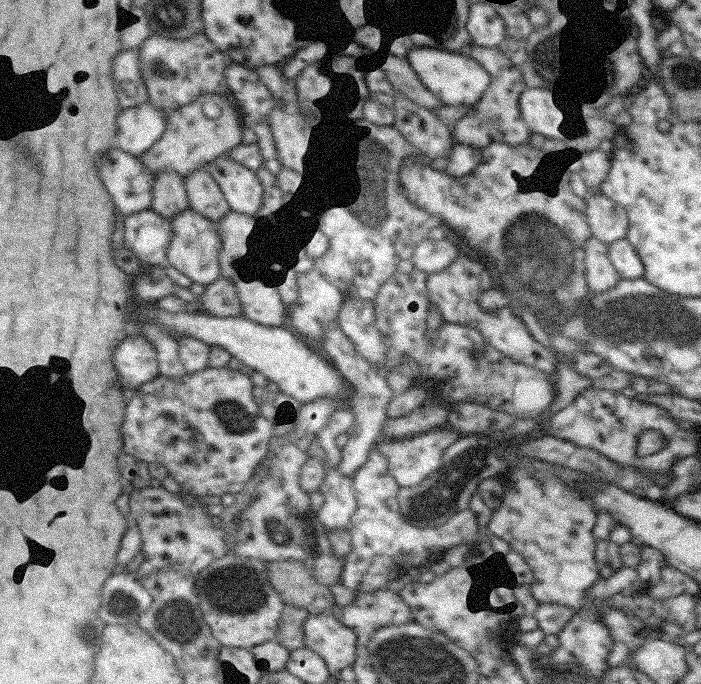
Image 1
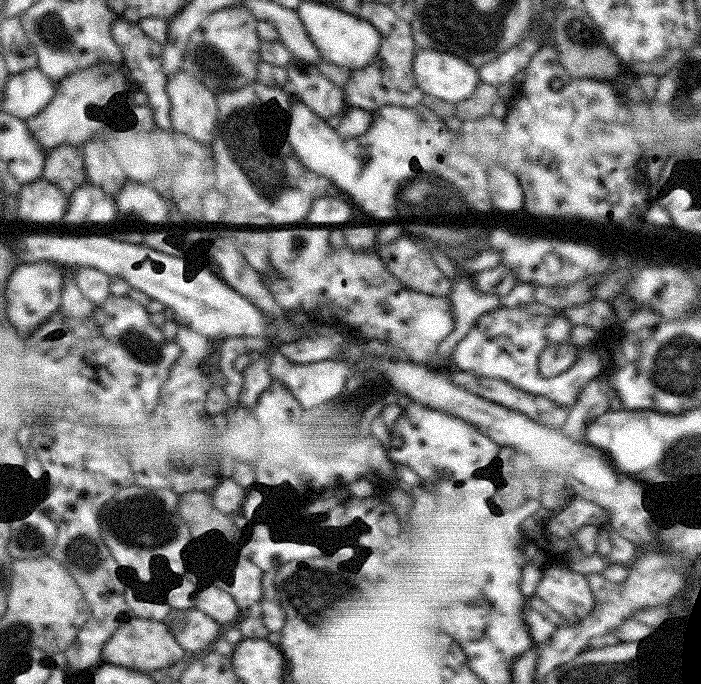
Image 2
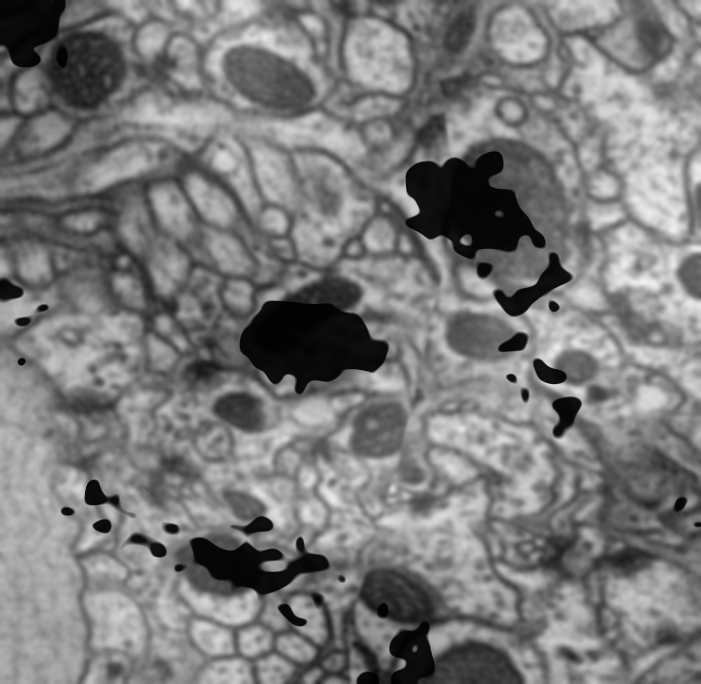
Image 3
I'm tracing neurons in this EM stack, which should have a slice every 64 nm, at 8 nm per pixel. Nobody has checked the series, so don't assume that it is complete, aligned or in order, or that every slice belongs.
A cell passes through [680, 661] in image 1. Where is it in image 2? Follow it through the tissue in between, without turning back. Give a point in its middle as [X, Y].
[567, 592]

